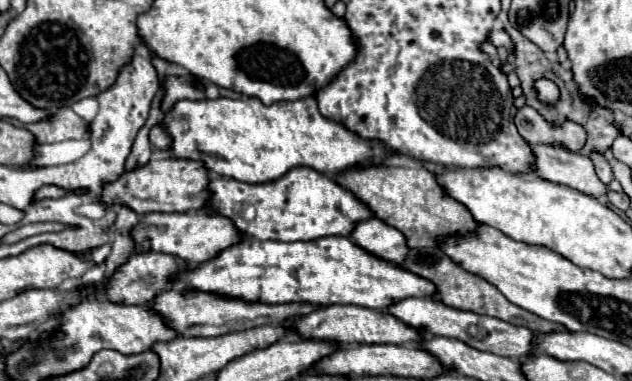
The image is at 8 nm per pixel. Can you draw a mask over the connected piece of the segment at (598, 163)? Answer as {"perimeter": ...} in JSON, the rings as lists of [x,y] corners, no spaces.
{"perimeter":[[[593,153],[591,155],[591,159],[593,159],[593,163],[595,163],[595,171],[597,171],[597,177],[605,183],[605,185],[609,185],[615,177],[613,177],[613,171],[611,171],[611,165],[603,159],[603,155],[599,155],[599,153]]]}

